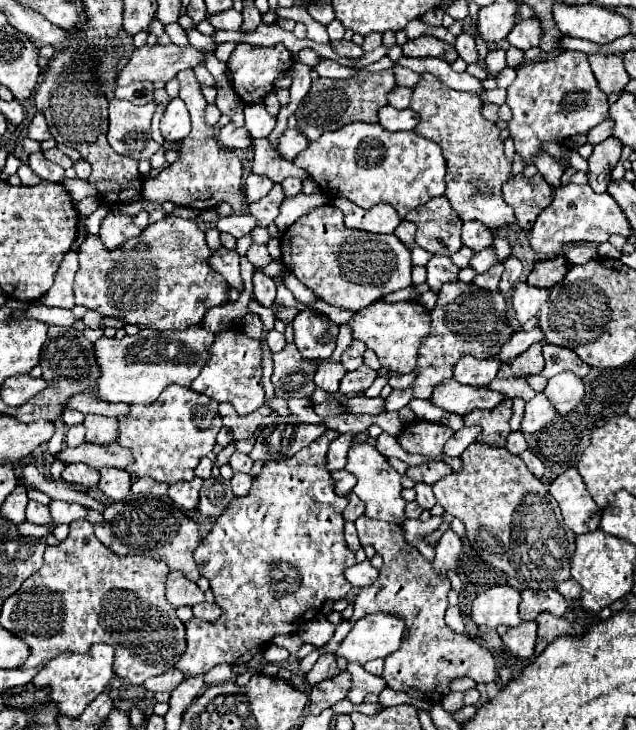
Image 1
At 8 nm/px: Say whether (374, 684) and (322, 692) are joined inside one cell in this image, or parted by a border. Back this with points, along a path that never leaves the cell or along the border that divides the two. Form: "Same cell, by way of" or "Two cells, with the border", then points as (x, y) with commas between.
Two cells, with the border (347, 671), (351, 674), (352, 677), (352, 687), (349, 689), (347, 698)

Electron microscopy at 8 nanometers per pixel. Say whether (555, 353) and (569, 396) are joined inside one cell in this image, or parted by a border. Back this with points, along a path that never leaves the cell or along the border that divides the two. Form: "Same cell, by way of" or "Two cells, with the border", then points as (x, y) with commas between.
Two cells, with the border (548, 380), (555, 377), (555, 375), (559, 375), (559, 373), (564, 373), (565, 371), (572, 371), (573, 373), (575, 373), (575, 375), (584, 378)

